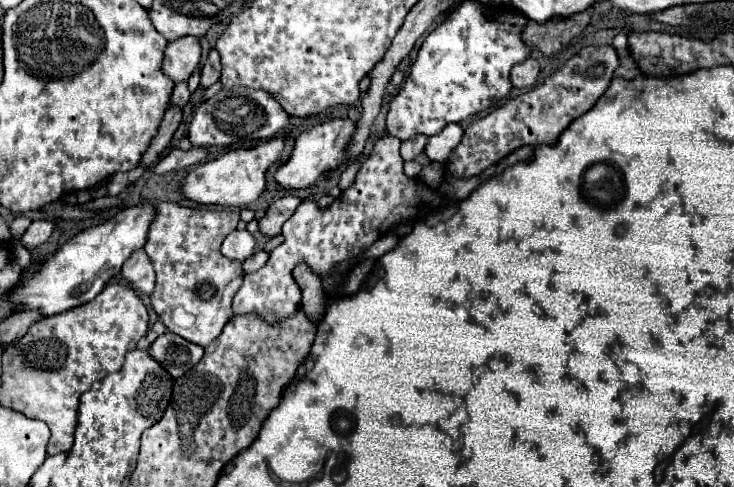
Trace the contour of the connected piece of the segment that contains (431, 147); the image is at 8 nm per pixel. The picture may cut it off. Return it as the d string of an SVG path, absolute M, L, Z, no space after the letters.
M448 124L444 128L444 132L428 138L428 144L426 144L424 152L430 160L444 162L448 158L448 154L458 146L460 138L462 138L462 128L458 124Z

